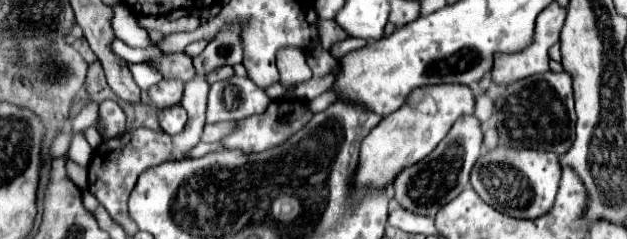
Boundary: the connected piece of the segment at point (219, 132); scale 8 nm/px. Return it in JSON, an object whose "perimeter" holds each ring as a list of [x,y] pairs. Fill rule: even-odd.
{"perimeter":[[[217,123],[217,125],[205,125],[205,131],[201,135],[201,141],[205,143],[215,143],[215,141],[221,141],[229,131],[233,131],[235,123]]]}

